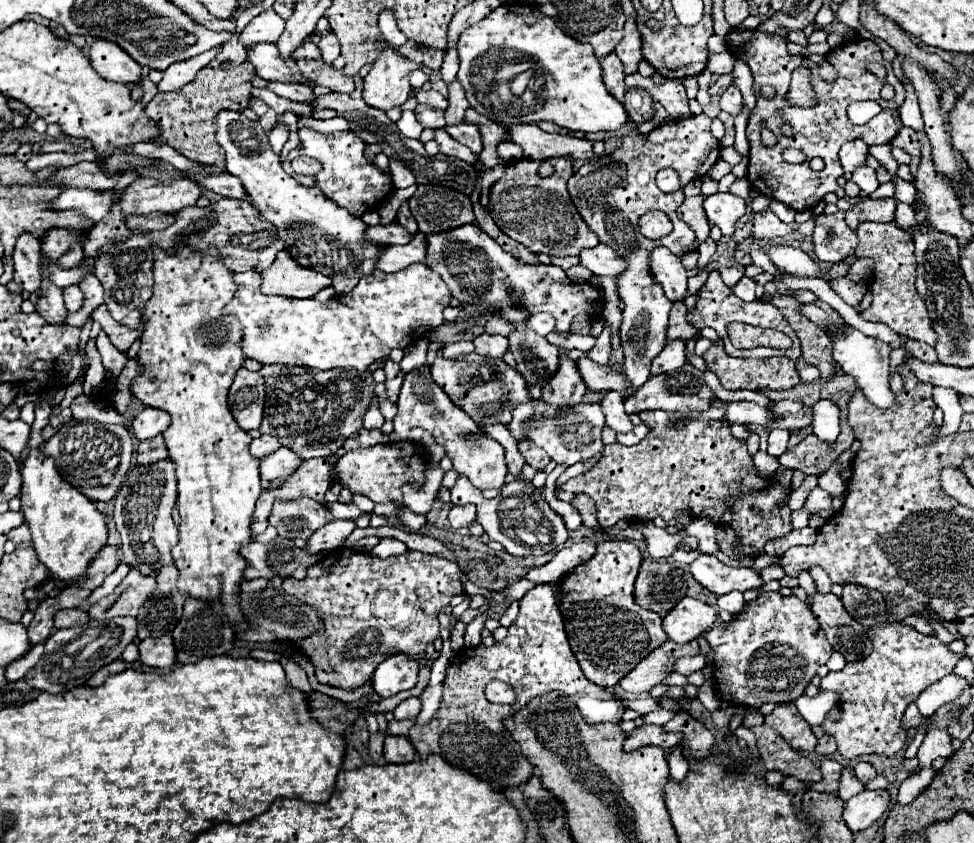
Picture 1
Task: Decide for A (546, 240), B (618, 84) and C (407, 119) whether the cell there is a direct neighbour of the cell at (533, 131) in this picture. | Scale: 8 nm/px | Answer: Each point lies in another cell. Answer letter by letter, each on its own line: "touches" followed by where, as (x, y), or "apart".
A: touches (531, 159)
B: apart
C: apart

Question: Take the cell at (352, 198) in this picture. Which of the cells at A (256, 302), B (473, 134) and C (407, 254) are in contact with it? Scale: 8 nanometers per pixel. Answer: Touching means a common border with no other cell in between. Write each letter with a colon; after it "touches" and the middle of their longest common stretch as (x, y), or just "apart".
A: apart
B: apart
C: apart

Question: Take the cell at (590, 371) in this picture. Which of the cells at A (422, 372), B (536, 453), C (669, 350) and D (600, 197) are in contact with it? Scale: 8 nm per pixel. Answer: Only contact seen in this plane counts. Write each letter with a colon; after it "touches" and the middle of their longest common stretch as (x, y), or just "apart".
A: apart
B: apart
C: apart
D: touches (628, 381)

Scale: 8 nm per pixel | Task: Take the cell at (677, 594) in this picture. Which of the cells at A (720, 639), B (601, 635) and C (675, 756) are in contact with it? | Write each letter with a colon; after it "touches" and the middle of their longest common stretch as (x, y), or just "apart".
A: apart
B: touches (634, 595)
C: apart

